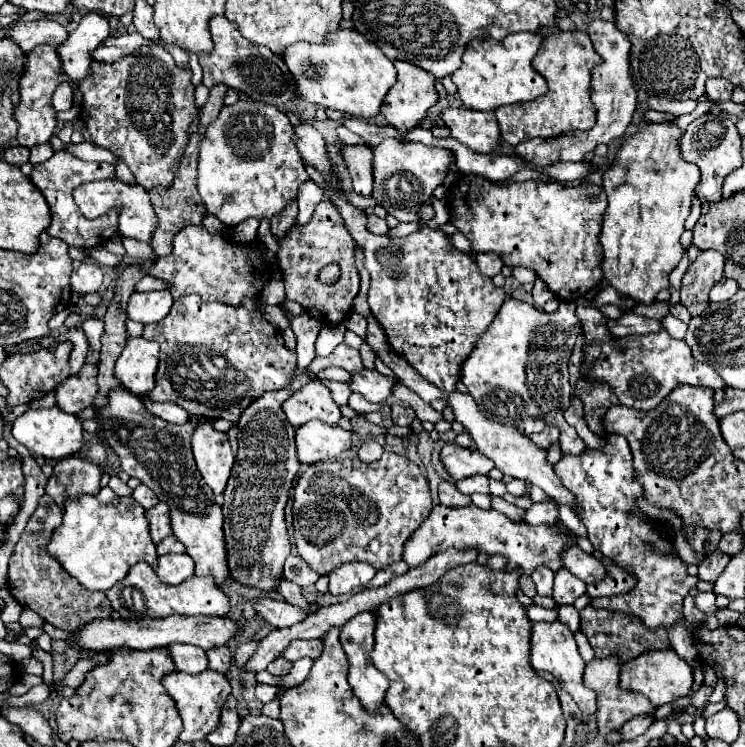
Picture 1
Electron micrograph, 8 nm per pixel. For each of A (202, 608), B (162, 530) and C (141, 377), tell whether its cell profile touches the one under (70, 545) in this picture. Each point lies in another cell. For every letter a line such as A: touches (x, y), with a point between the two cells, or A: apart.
A: touches (130, 568)
B: touches (148, 528)
C: apart

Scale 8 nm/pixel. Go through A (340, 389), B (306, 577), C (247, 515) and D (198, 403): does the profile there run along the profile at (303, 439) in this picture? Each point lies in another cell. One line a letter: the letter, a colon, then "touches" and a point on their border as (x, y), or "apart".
A: apart
B: apart
C: touches (296, 446)
D: apart

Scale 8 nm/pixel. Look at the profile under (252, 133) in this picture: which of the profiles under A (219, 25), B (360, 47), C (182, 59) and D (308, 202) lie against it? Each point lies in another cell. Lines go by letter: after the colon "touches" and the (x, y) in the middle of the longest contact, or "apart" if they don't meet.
A: touches (264, 102)
B: apart
C: apart
D: touches (299, 187)

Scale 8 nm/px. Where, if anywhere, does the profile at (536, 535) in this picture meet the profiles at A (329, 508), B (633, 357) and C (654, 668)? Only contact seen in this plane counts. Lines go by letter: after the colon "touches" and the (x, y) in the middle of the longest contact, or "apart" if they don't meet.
A: touches (414, 532)
B: apart
C: apart

